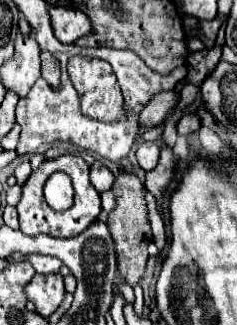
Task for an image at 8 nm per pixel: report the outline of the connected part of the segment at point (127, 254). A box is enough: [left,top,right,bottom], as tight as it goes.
[107,171,151,287]

